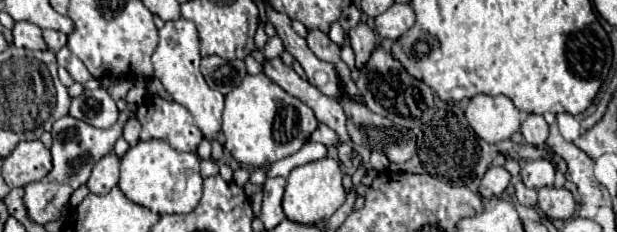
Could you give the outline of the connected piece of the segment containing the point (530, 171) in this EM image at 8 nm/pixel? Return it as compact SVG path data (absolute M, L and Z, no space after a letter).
M534 159L522 167L520 177L526 187L540 189L540 187L550 187L554 183L554 171L556 169L548 159Z

